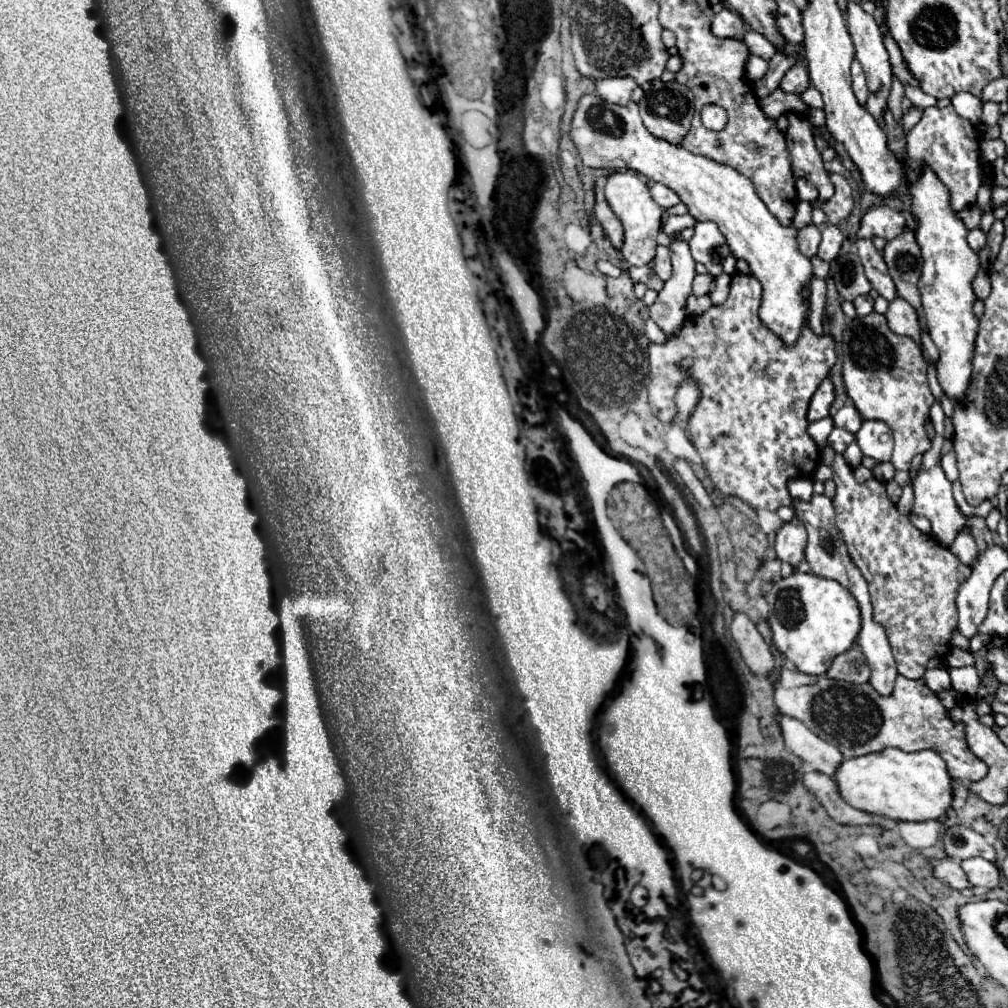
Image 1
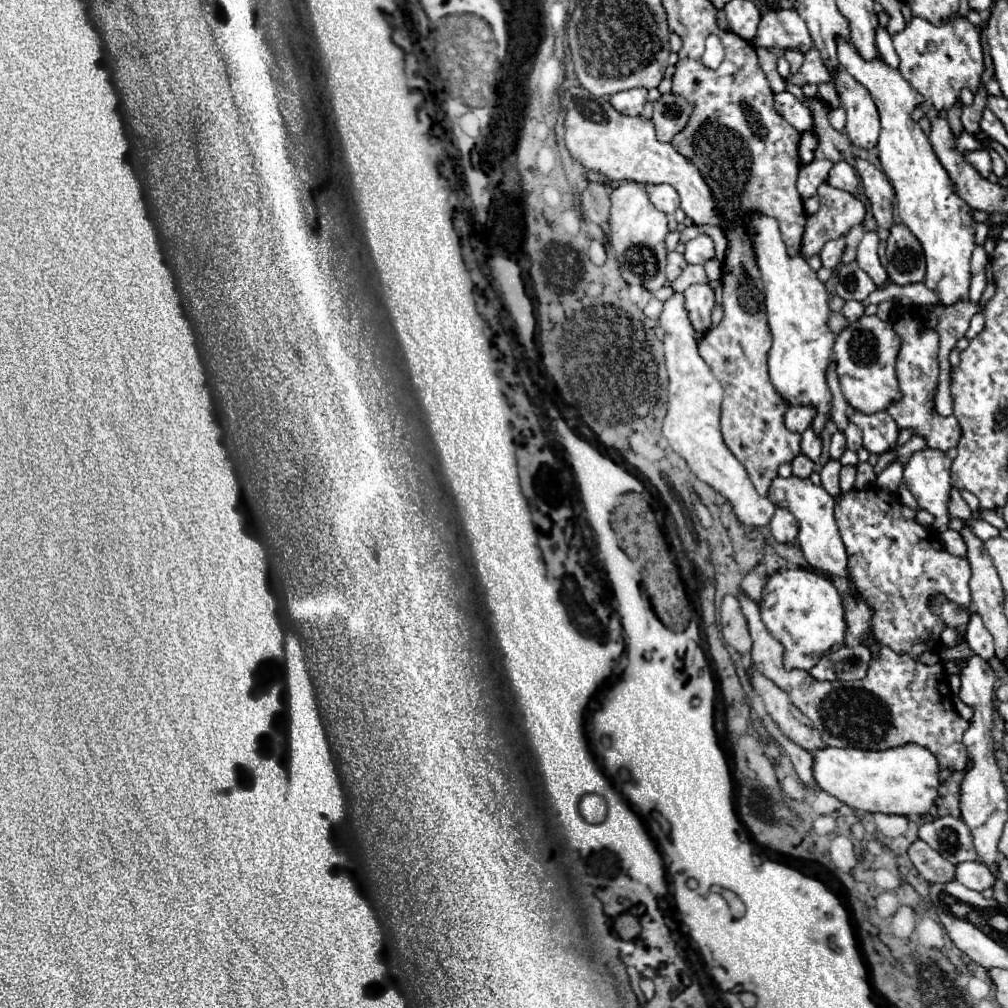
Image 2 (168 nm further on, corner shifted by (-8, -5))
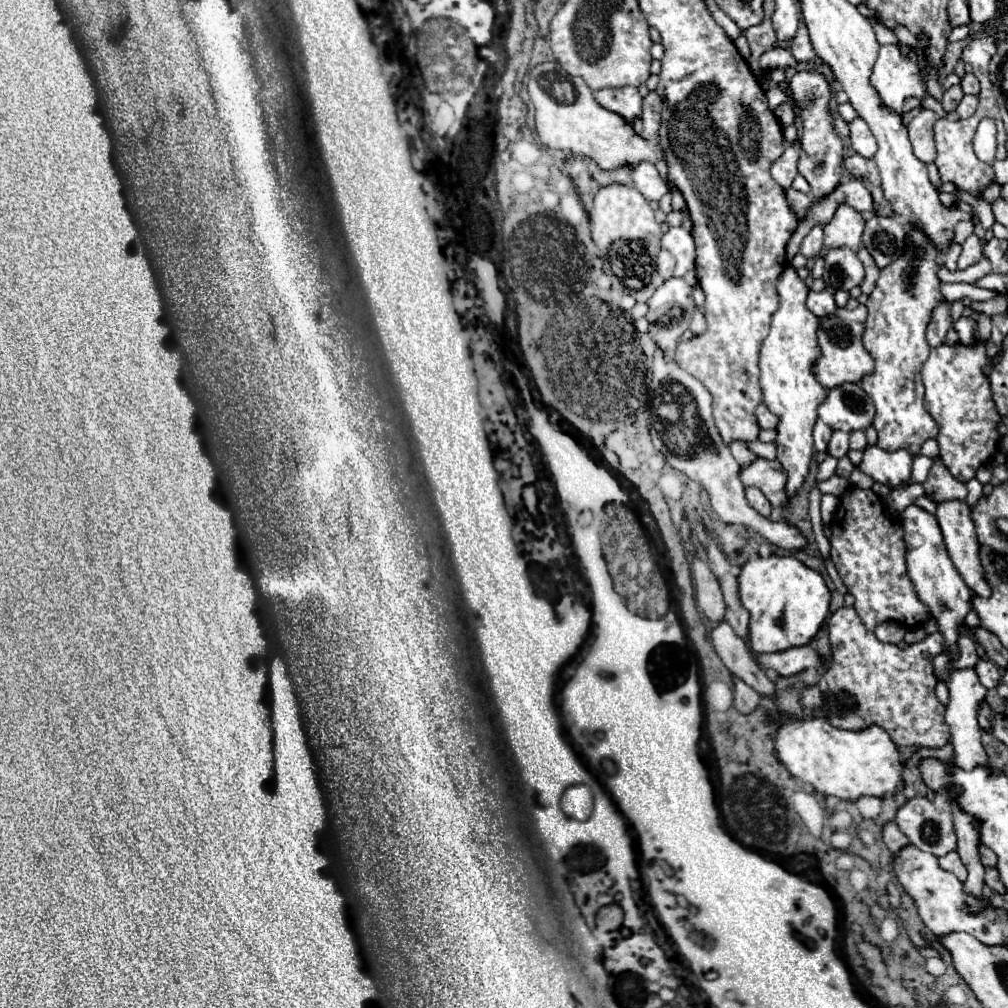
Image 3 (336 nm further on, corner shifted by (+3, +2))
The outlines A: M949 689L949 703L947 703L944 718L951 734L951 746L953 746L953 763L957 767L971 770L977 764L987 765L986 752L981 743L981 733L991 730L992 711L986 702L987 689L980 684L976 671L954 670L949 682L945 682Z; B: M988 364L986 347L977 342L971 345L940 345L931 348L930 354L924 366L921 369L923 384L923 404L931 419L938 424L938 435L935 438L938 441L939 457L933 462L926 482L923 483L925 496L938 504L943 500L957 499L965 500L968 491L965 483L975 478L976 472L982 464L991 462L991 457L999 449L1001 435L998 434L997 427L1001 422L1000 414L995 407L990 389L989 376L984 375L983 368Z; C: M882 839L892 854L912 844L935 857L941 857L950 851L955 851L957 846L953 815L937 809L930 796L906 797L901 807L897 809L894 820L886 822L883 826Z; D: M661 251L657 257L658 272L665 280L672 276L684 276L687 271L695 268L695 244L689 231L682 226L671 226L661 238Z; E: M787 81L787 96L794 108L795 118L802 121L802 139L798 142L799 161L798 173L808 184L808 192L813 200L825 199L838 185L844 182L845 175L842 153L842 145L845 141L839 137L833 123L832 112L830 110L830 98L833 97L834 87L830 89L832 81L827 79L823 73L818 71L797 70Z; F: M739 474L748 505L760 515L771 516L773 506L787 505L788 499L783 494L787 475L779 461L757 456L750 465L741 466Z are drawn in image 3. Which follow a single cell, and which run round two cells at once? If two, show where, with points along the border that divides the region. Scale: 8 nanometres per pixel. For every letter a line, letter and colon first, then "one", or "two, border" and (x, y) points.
A: two, border (984, 699), (977, 707), (976, 717), (983, 731)
B: two, border (940, 455), (943, 464), (964, 484)
C: two, border (892, 822), (901, 832), (911, 843)
D: two, border (662, 248), (667, 250), (674, 259), (673, 275)
E: one
F: two, border (745, 486), (755, 486), (773, 505)

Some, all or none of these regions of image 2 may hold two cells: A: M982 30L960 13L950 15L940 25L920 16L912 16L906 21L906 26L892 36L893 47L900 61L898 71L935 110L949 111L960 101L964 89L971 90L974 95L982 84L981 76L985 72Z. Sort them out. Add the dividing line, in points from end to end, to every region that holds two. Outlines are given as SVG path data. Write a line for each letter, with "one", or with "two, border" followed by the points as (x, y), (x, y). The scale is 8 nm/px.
A: one

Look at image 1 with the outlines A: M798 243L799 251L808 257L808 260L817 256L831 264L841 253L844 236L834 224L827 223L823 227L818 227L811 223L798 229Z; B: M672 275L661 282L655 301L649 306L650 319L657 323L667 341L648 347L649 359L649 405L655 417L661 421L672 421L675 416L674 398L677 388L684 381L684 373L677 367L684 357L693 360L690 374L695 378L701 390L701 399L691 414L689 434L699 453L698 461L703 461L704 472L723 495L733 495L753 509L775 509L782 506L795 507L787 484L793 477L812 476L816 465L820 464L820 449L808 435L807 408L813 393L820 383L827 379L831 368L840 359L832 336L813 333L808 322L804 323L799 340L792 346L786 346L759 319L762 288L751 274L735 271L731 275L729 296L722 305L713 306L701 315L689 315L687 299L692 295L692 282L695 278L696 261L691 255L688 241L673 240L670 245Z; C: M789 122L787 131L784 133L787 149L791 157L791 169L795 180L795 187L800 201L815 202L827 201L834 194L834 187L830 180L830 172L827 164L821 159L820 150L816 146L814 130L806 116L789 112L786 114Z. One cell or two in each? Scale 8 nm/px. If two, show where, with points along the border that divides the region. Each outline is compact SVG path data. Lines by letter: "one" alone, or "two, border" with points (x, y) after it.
A: two, border (821, 227), (819, 230), (821, 238), (816, 255)
B: two, border (689, 315), (684, 320), (678, 333), (667, 340)
C: two, border (796, 178), (807, 178), (814, 185), (818, 199)

